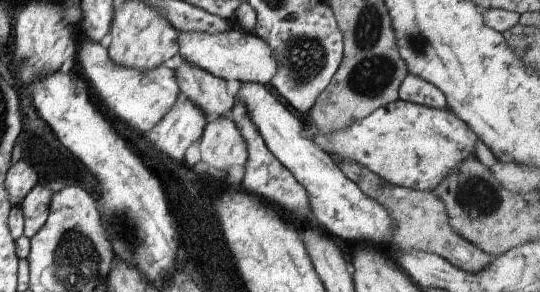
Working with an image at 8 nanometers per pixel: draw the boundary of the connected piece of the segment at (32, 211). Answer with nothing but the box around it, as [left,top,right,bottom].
[21,183,52,239]

